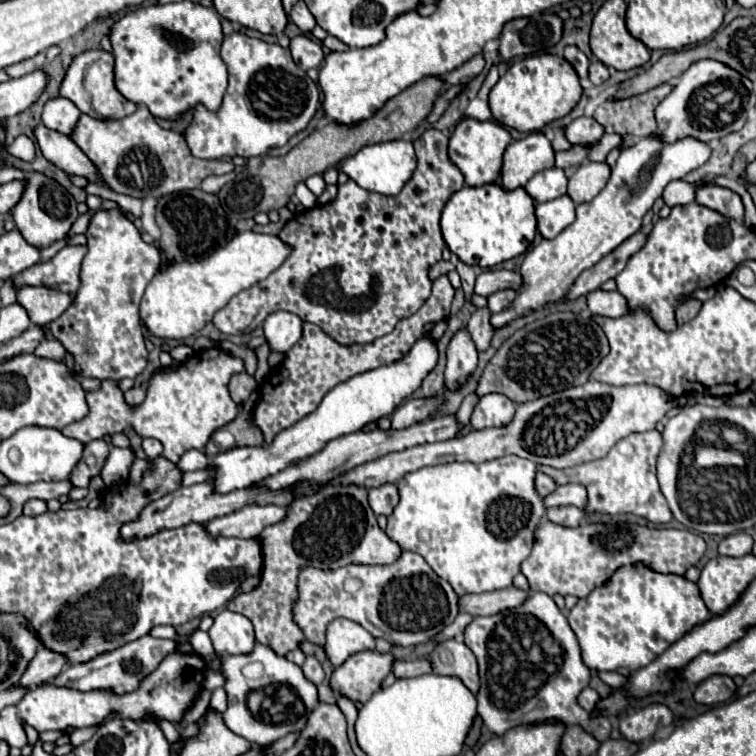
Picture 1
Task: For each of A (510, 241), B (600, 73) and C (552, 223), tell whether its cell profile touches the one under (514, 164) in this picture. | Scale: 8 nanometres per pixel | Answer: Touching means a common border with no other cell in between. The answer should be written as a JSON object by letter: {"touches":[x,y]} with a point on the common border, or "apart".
{"A":{"touches":[507,189]},"B":"apart","C":"apart"}

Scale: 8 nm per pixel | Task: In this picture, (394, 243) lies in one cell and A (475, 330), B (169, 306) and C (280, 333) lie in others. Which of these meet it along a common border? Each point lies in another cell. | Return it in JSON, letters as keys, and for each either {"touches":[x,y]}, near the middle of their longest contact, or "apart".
{"A":"apart","B":{"touches":[260,280]},"C":{"touches":[284,310]}}

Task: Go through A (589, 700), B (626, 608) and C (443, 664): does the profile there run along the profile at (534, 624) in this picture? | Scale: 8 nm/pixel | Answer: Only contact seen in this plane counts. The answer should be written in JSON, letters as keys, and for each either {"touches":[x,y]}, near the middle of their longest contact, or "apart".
{"A":{"touches":[579,703]},"B":{"touches":[578,641]},"C":{"touches":[476,663]}}

